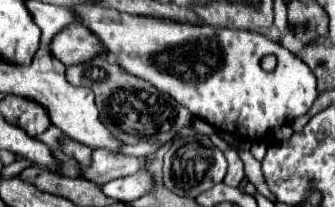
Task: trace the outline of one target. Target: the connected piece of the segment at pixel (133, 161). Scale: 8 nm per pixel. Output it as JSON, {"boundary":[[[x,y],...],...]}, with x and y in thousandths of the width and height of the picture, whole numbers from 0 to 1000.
{"boundary":[[[278,725],[272,792],[242,812],[242,850],[290,899],[319,889],[325,870],[367,860],[379,841],[403,841],[427,763],[403,754],[319,754],[307,725]]]}

